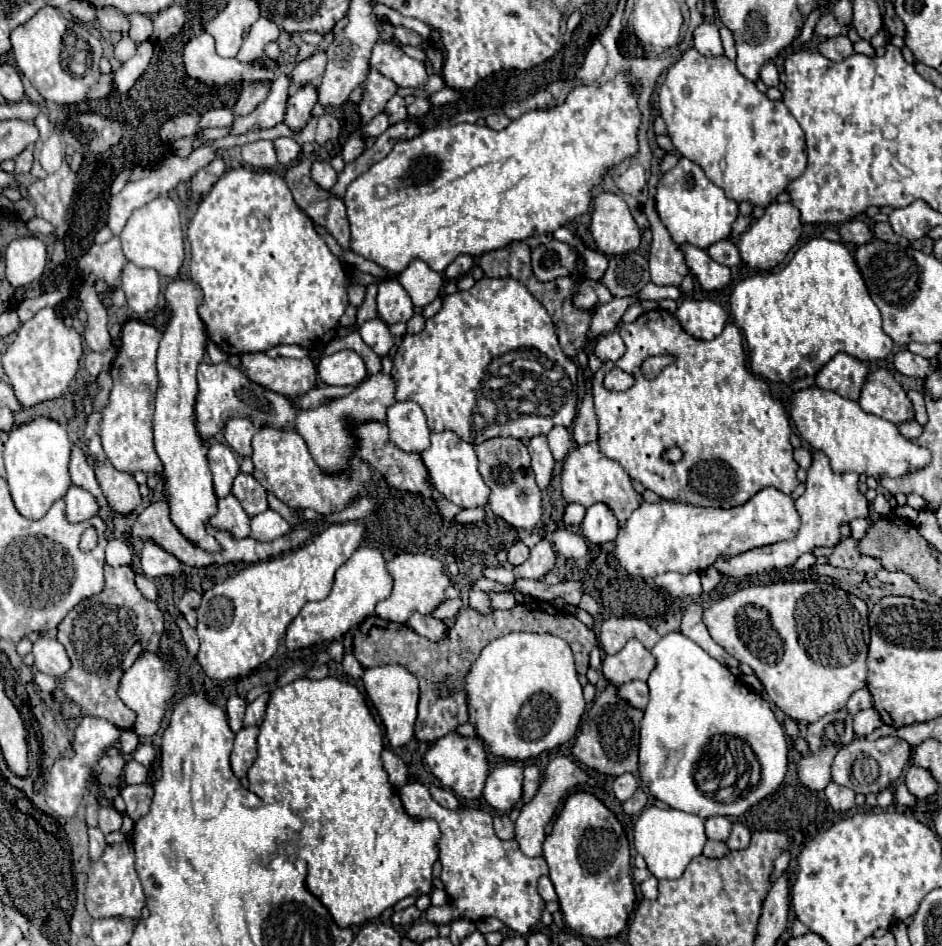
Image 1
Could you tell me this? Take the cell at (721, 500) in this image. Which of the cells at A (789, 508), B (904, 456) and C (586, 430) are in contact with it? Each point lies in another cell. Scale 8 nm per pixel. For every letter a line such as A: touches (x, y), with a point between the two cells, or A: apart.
A: touches (730, 507)
B: touches (790, 421)
C: touches (595, 415)

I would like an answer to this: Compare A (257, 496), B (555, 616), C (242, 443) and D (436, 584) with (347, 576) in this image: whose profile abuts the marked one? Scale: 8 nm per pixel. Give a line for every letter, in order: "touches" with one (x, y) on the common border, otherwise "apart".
A: apart
B: touches (365, 619)
C: apart
D: touches (392, 586)

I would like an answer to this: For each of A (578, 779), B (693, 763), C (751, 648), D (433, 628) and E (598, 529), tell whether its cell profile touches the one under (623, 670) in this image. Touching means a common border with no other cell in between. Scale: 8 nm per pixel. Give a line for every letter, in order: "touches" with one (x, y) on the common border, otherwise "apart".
A: apart
B: touches (655, 664)
C: apart
D: apart
E: apart

